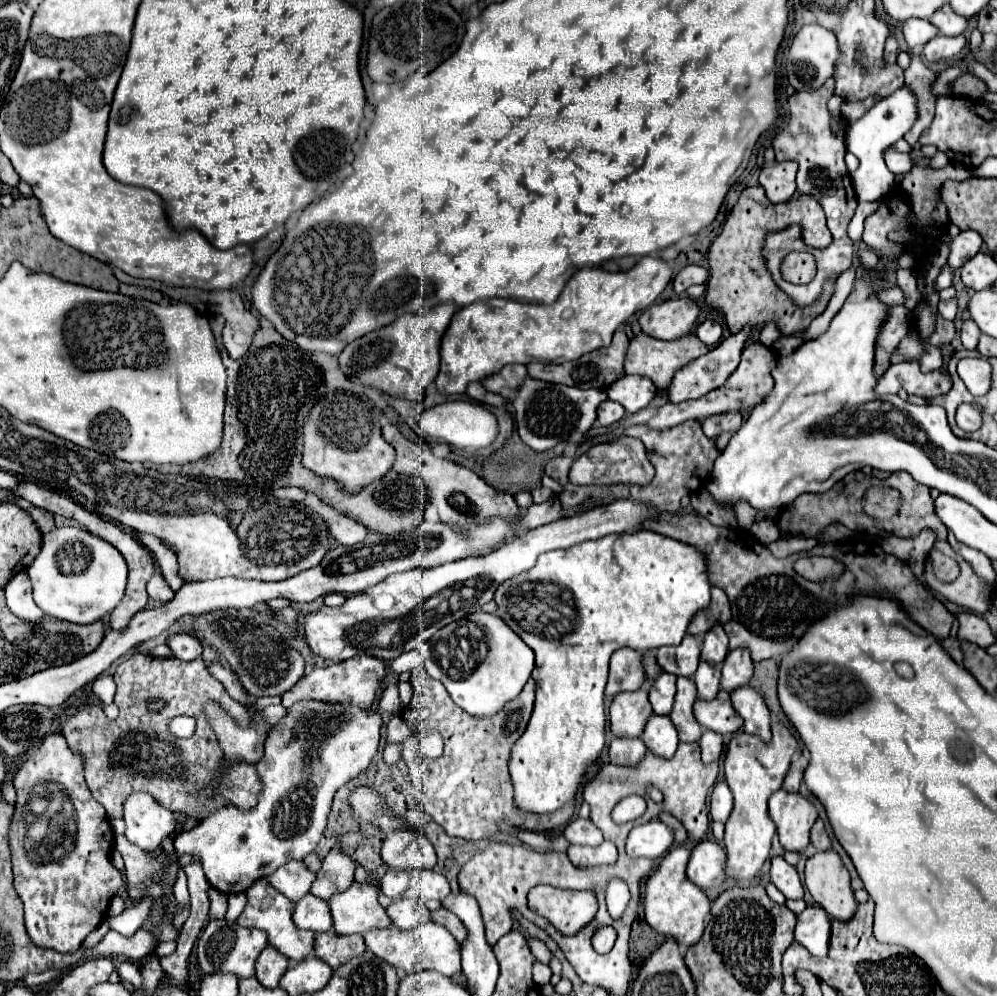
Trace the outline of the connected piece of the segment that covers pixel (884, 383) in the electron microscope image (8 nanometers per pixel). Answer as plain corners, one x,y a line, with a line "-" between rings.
905,361
905,363
891,365
889,371
879,379
875,391
897,393
901,387
907,389
909,395
919,395
927,399
927,397
937,397
947,393
953,387
953,383
949,373
945,373
943,369
923,373
917,361

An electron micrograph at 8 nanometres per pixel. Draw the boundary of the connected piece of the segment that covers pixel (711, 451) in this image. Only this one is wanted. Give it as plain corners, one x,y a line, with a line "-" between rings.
685,421
677,427
671,427
669,431
653,431
645,425
633,425
625,429
625,435
643,441
647,457
657,471
655,479
649,485
639,489
629,489
629,499
641,501
649,507
657,507
659,511
669,511
669,513
675,513
679,509
679,501
683,495
697,491
701,485
709,481
709,471
713,467
713,461
721,453
715,447
715,439
705,437
701,423
697,421

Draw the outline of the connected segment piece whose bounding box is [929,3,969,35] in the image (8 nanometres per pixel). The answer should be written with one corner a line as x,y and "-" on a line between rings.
945,3
931,19
929,19
933,25
939,27
939,31
943,35
961,35
965,29
967,29
967,19
957,15
949,3

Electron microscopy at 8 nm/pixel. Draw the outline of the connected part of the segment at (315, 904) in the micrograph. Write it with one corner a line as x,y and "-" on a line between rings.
309,893
309,895
305,895
305,899
297,901
295,913
293,913
293,923
299,929
309,929
313,933
325,933
333,927
329,905
323,899
317,899

